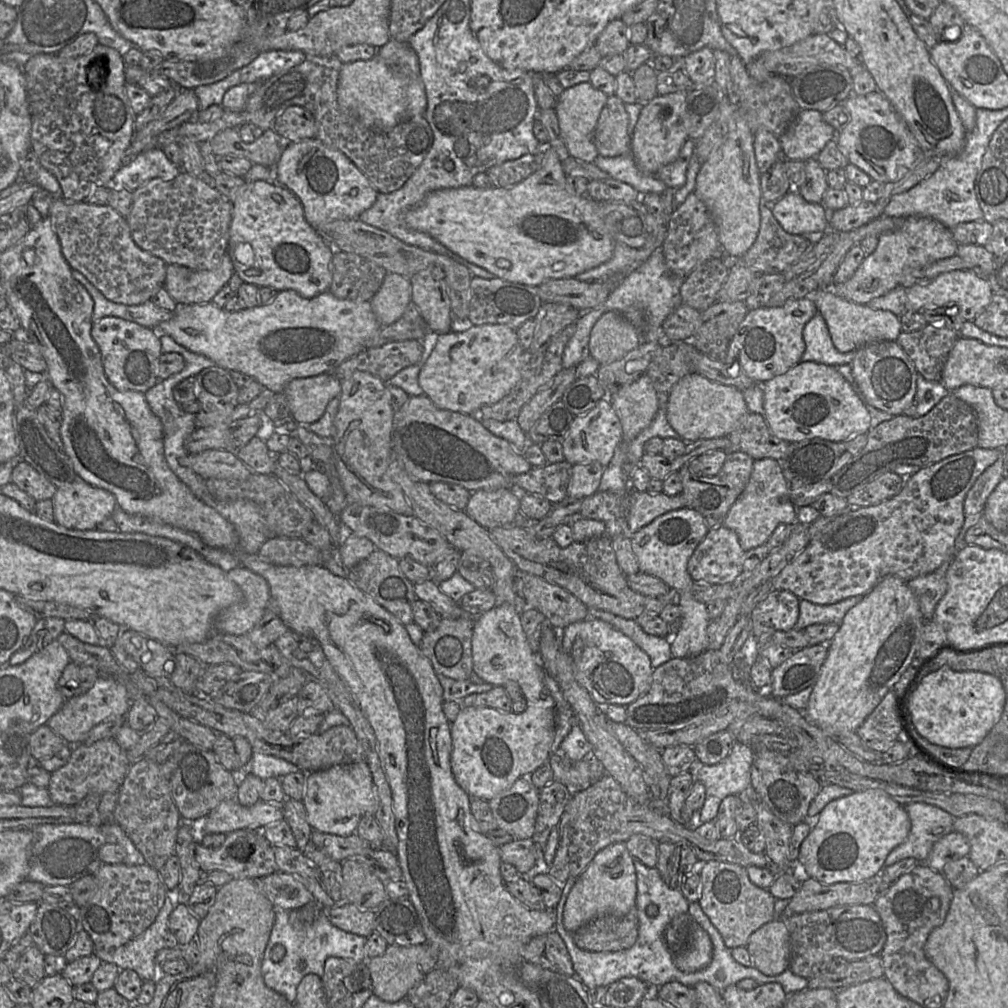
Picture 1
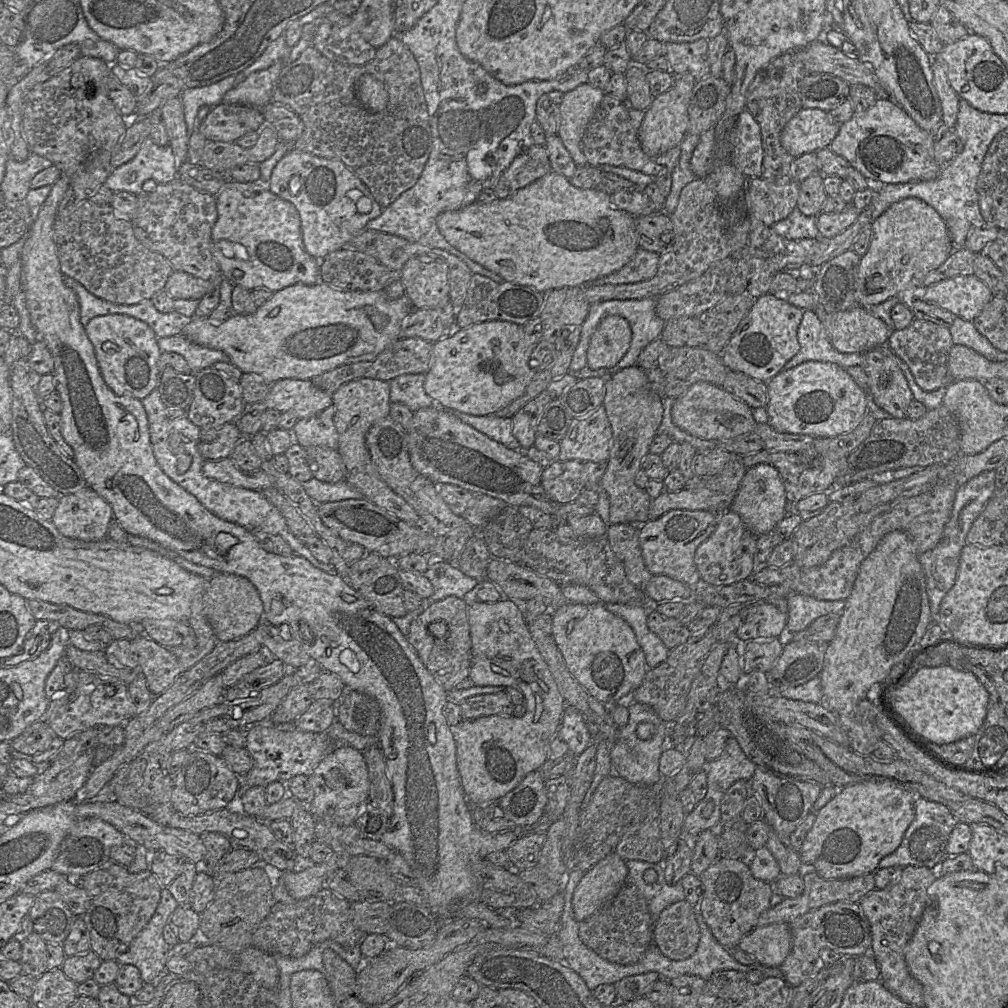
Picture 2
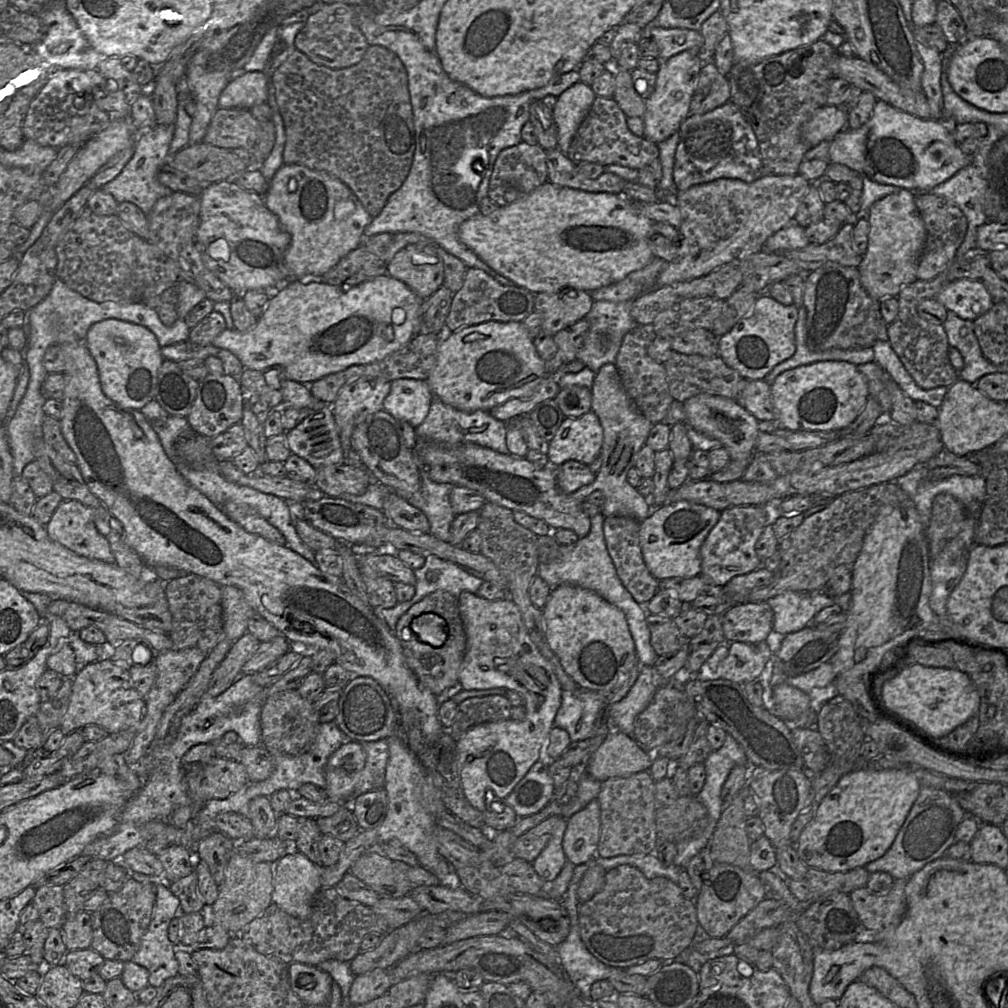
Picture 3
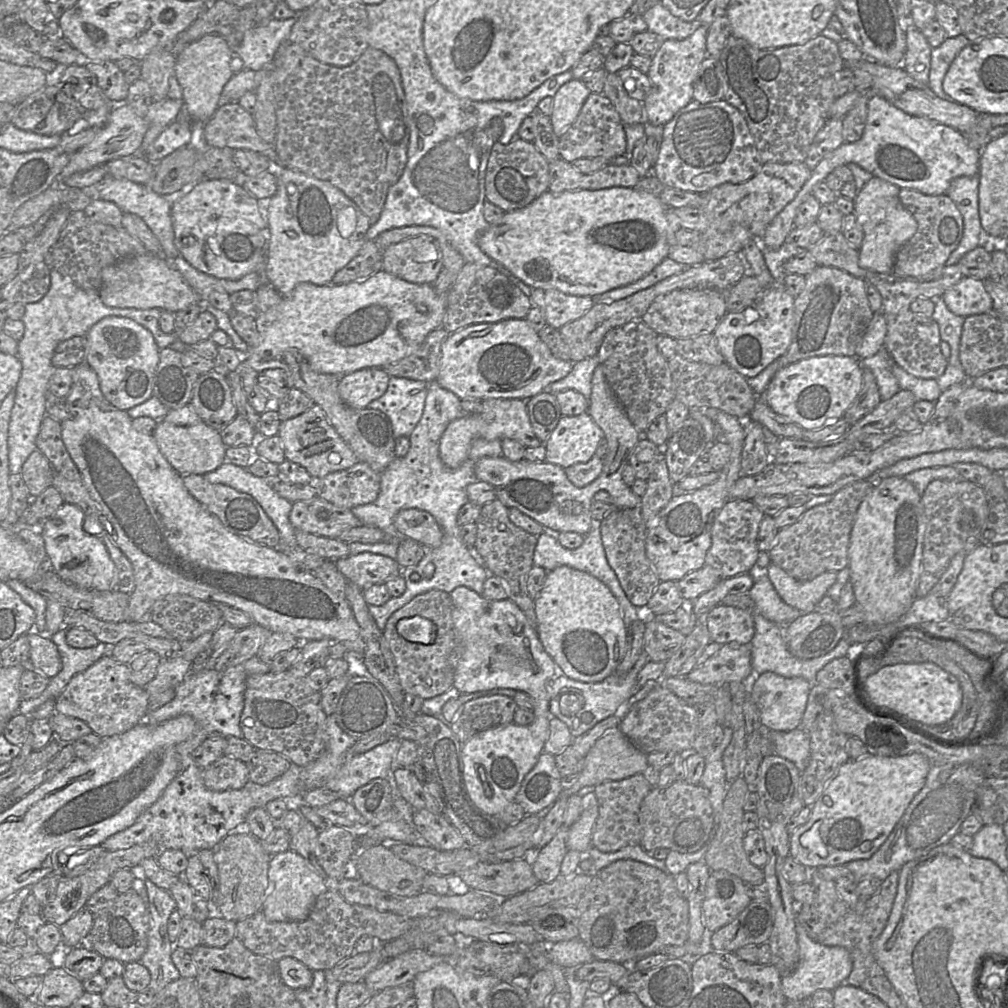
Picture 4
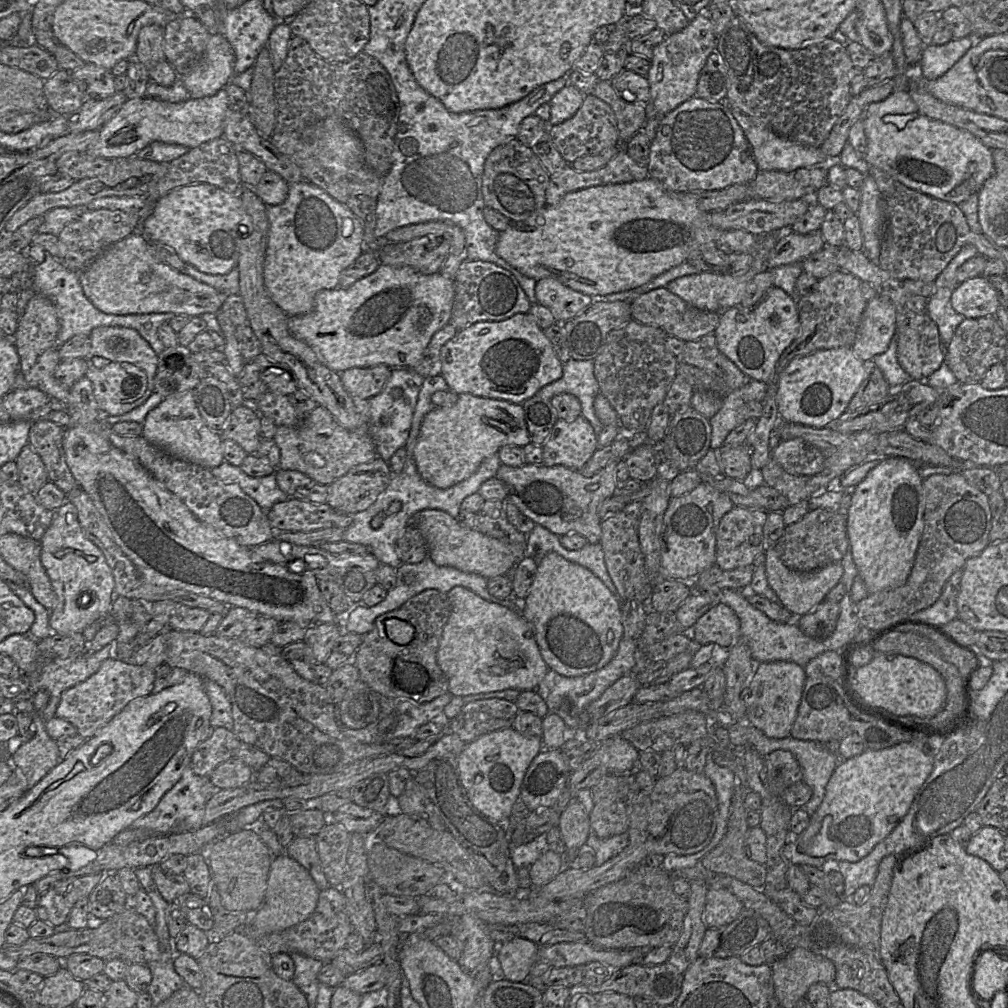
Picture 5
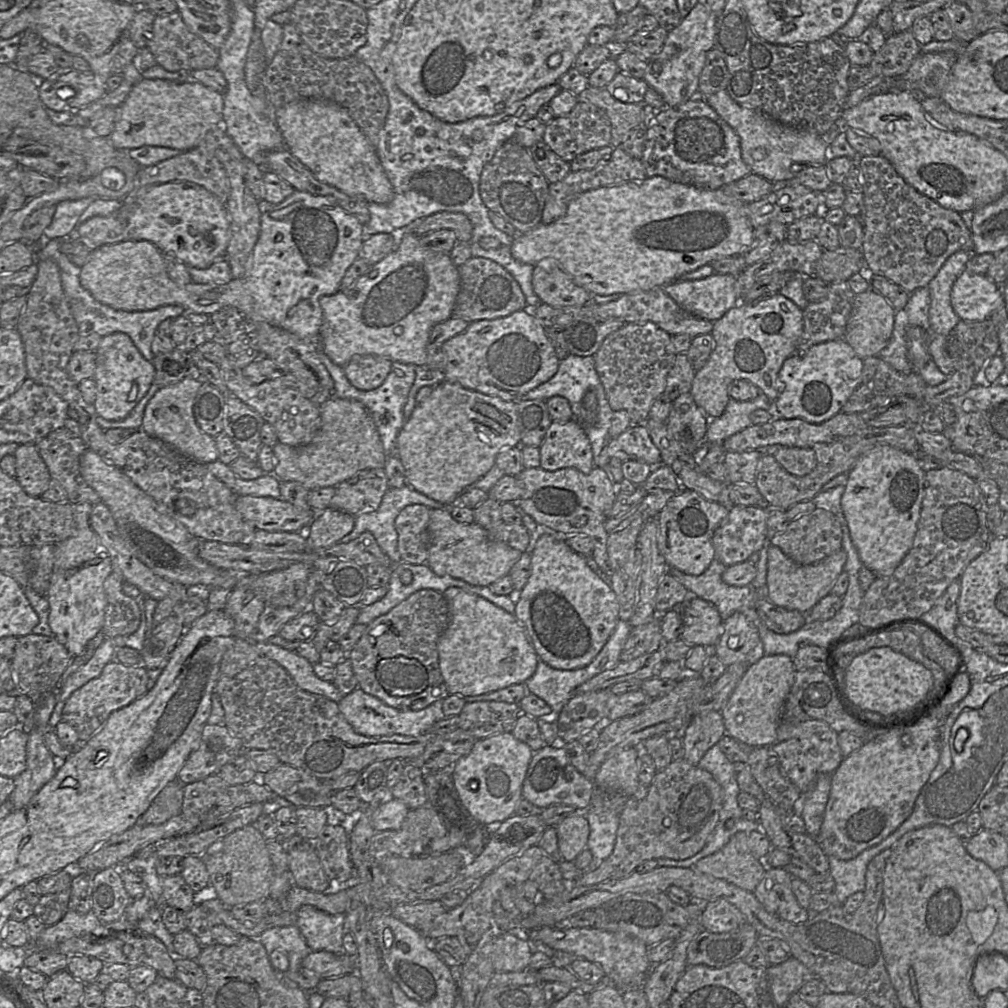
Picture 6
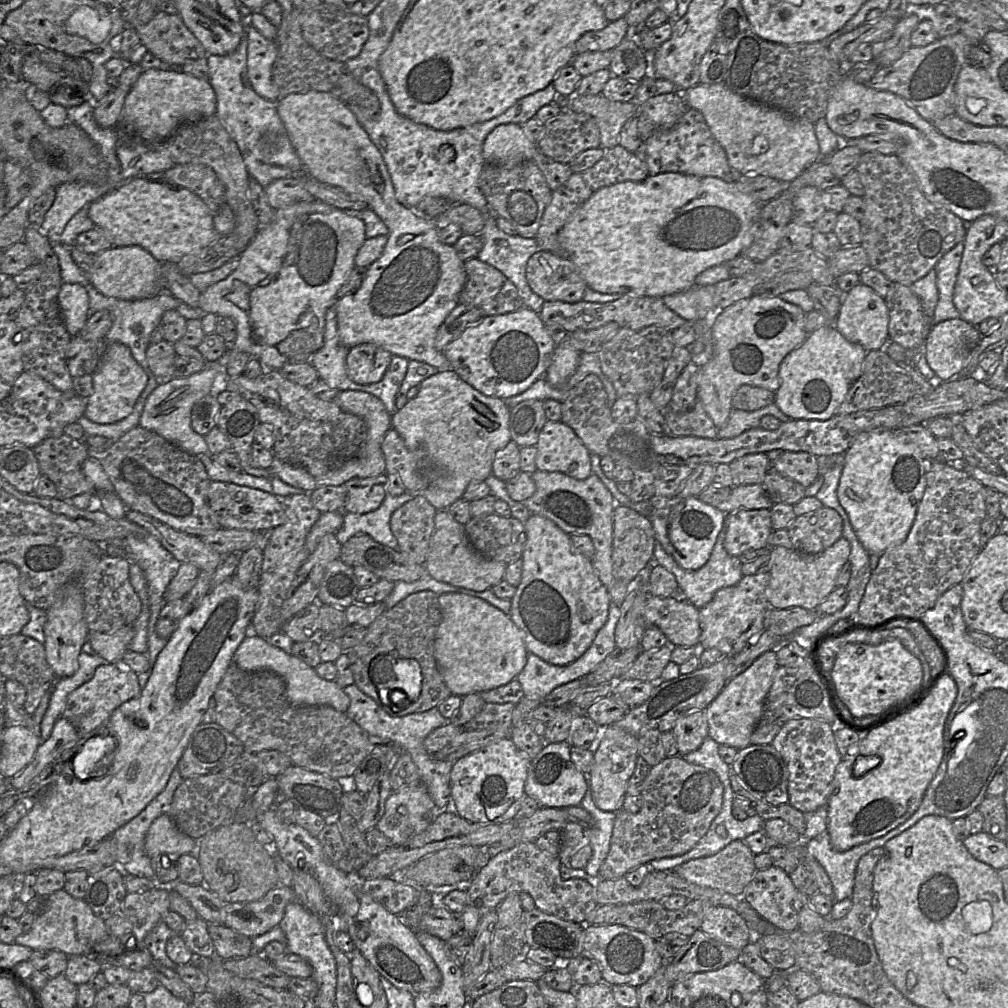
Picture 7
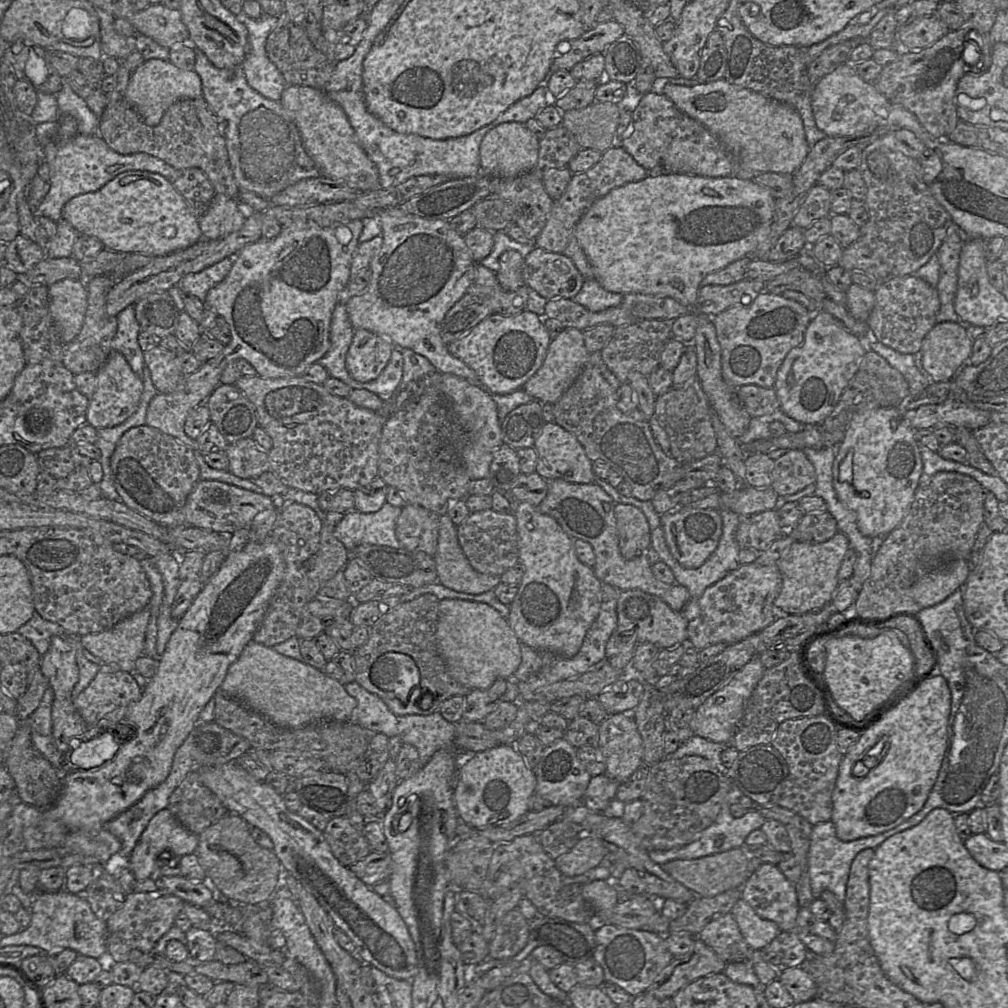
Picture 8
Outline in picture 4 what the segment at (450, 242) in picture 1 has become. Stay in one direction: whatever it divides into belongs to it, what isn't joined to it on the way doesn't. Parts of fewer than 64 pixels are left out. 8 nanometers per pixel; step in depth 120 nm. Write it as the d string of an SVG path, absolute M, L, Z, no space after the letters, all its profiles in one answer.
M611 187L599 190L574 190L552 193L546 191L522 209L505 212L499 224L492 225L478 239L480 249L490 258L509 269L517 278L533 289L557 289L565 294L596 297L610 290L636 282L649 274L665 258L668 258L675 233L681 229L678 217L659 198L644 190L626 187Z

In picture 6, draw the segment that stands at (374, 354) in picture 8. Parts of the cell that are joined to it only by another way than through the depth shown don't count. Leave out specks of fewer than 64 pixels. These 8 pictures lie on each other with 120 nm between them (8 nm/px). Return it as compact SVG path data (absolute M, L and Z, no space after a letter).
M356 355L344 367L350 384L363 391L380 387L390 373L392 361L375 355Z

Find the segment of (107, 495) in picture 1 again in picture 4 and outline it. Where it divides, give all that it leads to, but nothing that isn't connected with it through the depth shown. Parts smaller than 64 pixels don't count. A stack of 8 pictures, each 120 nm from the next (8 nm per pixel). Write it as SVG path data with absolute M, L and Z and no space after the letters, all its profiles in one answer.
M64 502L39 526L52 567L62 580L79 588L115 590L117 589L115 564L102 540L84 530L84 519L84 512L79 506Z

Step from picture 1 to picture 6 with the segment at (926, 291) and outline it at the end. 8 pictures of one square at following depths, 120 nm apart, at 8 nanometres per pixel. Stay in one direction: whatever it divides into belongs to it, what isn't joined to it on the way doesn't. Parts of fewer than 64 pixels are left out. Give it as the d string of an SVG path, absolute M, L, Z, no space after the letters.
M965 269L952 287L951 302L961 320L984 321L1005 301L1001 287L987 275Z

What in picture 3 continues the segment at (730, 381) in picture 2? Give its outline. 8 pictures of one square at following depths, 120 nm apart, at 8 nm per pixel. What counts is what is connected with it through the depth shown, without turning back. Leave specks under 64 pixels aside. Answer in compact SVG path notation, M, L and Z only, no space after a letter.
M742 380L739 383L739 397L736 400L759 420L776 420L771 388L765 380Z

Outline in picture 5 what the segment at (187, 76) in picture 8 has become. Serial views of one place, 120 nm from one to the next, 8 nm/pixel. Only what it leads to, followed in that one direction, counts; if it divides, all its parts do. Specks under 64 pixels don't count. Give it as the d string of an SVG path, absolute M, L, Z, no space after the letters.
M224 89L213 96L190 98L179 103L149 97L128 99L99 129L98 140L88 146L85 154L106 159L130 158L155 141L179 144L189 149L195 148L202 143L222 137L228 108L229 100Z

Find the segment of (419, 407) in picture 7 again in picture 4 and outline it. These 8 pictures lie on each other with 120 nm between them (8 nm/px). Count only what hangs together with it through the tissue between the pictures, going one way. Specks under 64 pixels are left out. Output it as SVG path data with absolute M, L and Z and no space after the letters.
M486 399L483 402L484 412L468 413L451 421L442 434L439 442L439 456L446 467L458 468L468 458L471 446L477 439L510 438L525 448L538 447L543 444L532 429L525 400Z

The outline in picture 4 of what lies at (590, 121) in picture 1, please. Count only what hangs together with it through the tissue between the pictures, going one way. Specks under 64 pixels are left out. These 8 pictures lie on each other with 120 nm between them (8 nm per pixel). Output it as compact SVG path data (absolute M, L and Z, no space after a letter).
M576 79L558 89L550 115L553 132L558 138L574 123L590 93L584 83Z

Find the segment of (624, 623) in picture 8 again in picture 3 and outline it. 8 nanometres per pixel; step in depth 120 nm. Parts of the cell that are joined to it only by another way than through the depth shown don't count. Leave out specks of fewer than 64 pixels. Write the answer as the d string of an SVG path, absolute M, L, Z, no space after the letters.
M767 601L734 605L723 614L723 632L728 641L766 642L773 630L774 613Z

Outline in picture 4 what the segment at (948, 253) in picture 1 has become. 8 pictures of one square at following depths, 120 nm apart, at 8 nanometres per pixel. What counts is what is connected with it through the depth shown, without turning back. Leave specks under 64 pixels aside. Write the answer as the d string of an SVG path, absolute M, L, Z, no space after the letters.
M873 176L854 200L854 214L864 234L859 249L859 264L862 268L877 273L892 273L896 253L917 231L917 221L902 205L899 192L898 186Z

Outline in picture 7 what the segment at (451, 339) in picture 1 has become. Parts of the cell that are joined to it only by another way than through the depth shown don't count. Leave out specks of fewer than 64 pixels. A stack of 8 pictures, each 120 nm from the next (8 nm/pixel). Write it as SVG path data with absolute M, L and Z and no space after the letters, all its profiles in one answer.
M523 306L515 312L482 317L466 328L456 340L447 344L443 353L450 369L470 386L486 396L506 399L523 393L536 380L545 377L555 347L539 314Z

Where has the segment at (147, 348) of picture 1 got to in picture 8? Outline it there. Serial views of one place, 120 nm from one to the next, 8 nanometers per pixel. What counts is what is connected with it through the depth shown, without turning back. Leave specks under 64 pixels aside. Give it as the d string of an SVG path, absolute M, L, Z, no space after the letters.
M111 352L96 372L96 387L89 399L86 423L96 430L120 425L136 412L142 392L143 381L134 373L123 354Z

